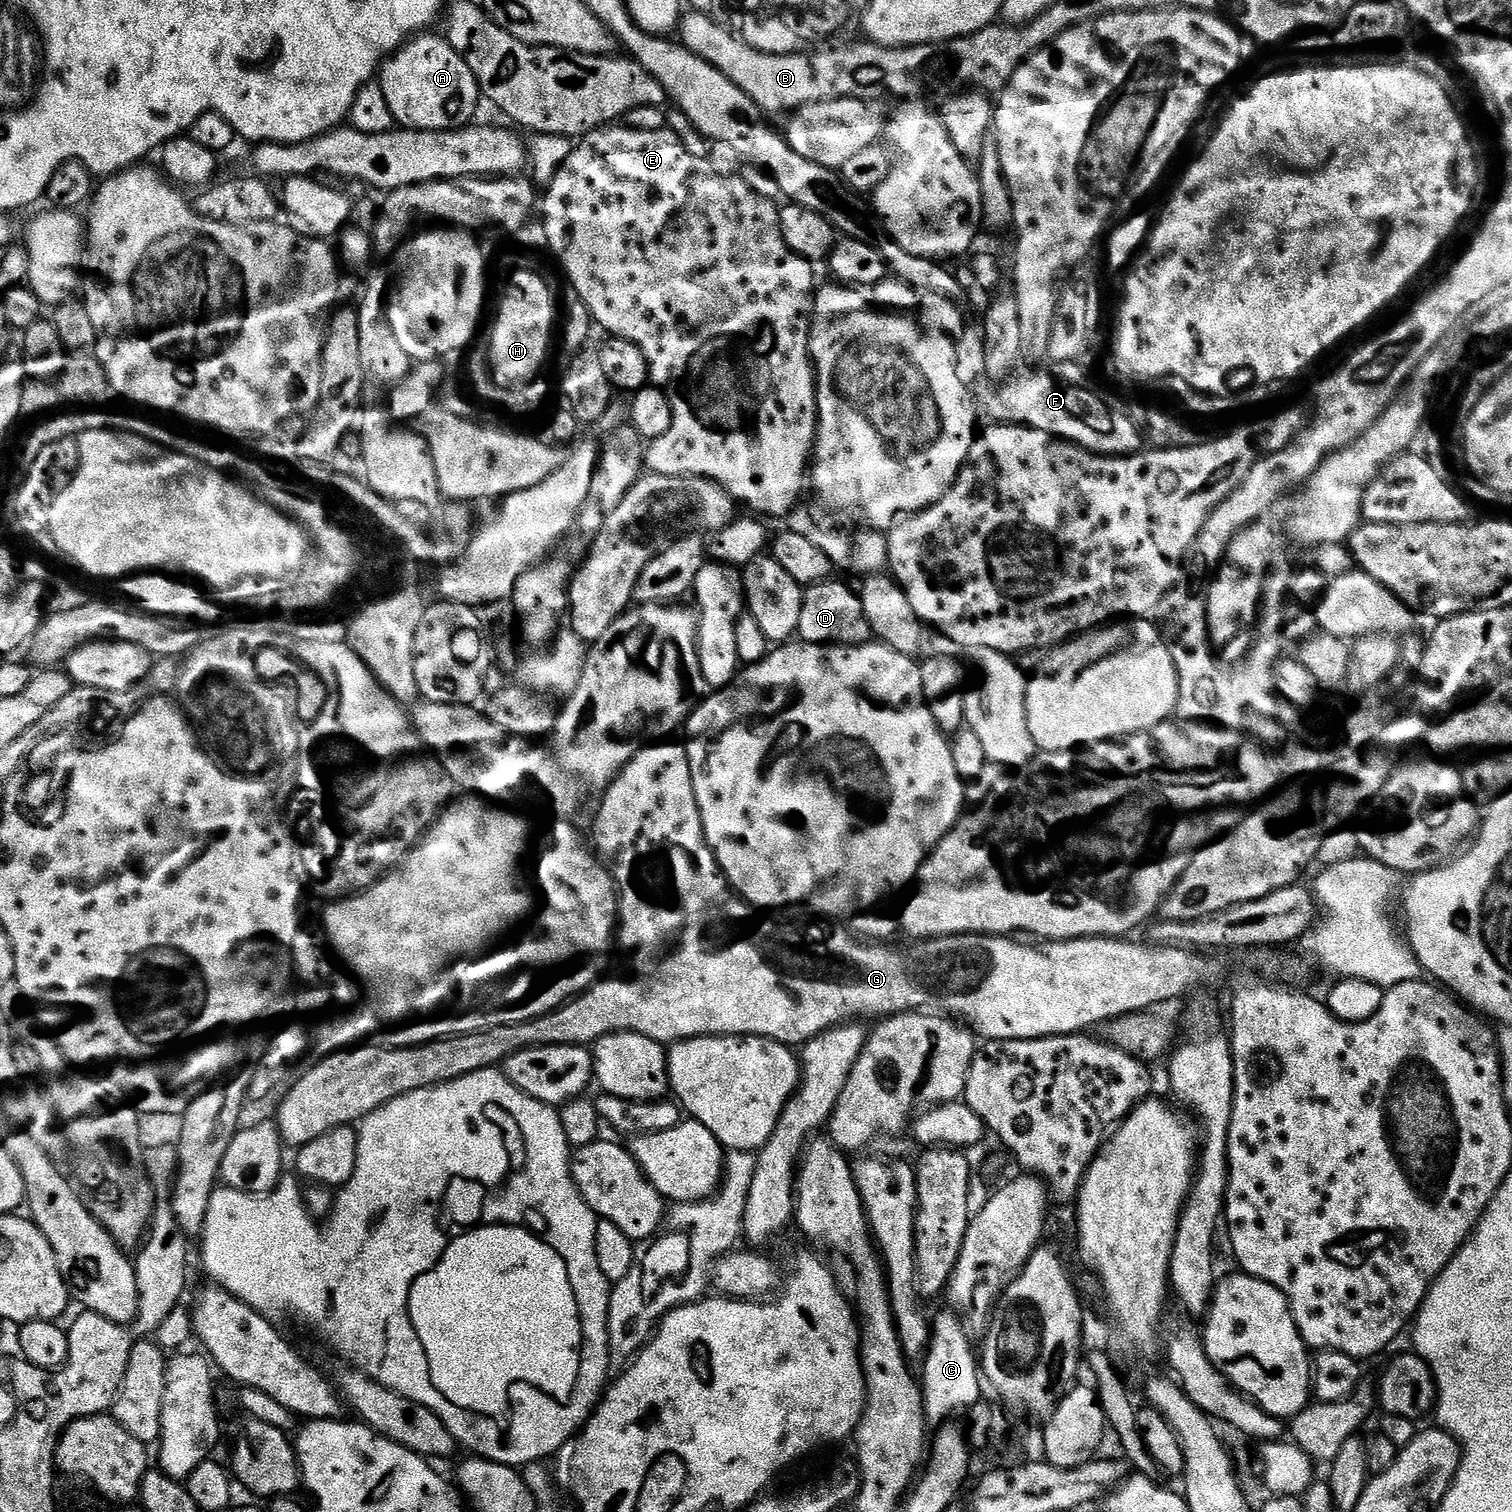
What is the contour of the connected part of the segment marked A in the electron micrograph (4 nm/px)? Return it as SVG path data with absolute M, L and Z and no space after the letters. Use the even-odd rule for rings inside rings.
M420 34L415 38L409 39L407 43L396 49L395 52L391 53L385 59L379 73L378 73L378 83L382 94L386 98L386 106L390 106L390 114L392 115L393 121L400 128L417 128L420 132L450 132L458 128L465 127L469 123L468 120L476 112L476 107L482 104L482 93L480 90L480 84L474 78L474 74L470 70L470 66L466 66L464 59L450 47L447 39L443 35L440 36L428 36L432 34Z

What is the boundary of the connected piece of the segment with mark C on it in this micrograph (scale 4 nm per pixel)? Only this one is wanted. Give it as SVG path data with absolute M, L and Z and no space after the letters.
M947 1311L938 1313L931 1321L932 1339L928 1342L924 1358L924 1380L922 1376L924 1418L929 1425L935 1426L943 1425L949 1419L947 1416L964 1412L967 1408L975 1409L981 1403L982 1369L978 1363L977 1349L972 1349L973 1337L955 1311Z

